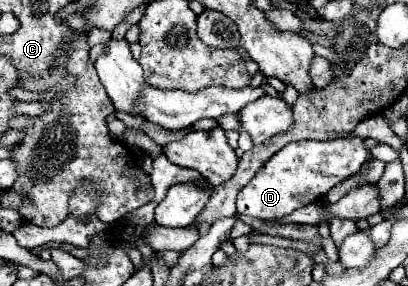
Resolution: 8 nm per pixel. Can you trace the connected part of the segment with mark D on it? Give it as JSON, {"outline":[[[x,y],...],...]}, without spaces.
{"outline":[[[336,138],[328,142],[302,140],[276,152],[256,176],[238,192],[238,212],[262,220],[278,220],[294,210],[322,200],[330,188],[356,174],[368,160],[368,150],[360,138]]]}

